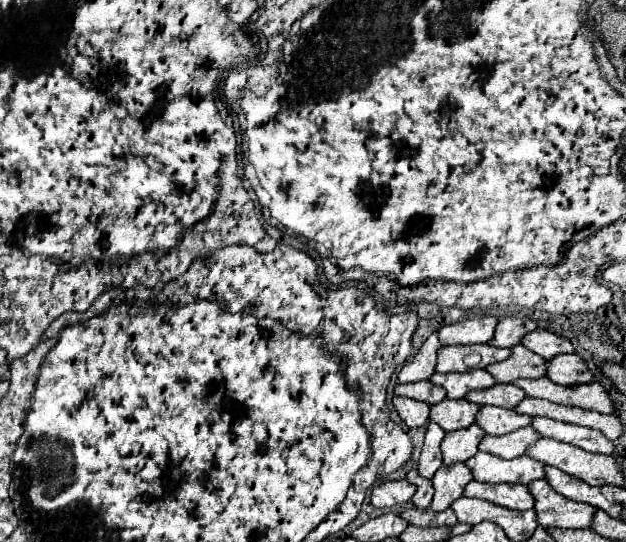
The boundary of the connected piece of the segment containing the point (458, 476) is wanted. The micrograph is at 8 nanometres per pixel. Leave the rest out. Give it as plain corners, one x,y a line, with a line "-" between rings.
463,462
453,464
453,466
441,466
433,476
435,496
433,496
431,508
435,512
449,508
457,498
461,498
463,488
471,480
473,480
473,474
469,472
469,468

